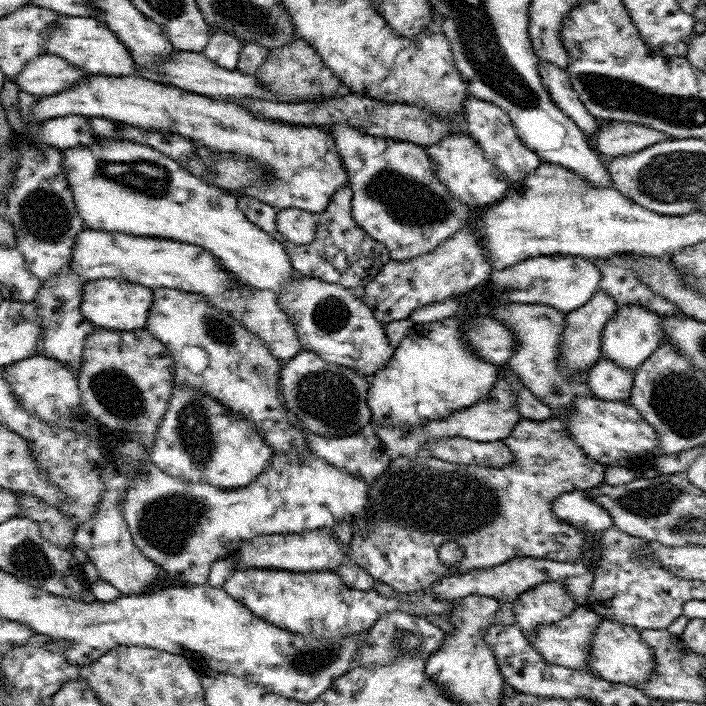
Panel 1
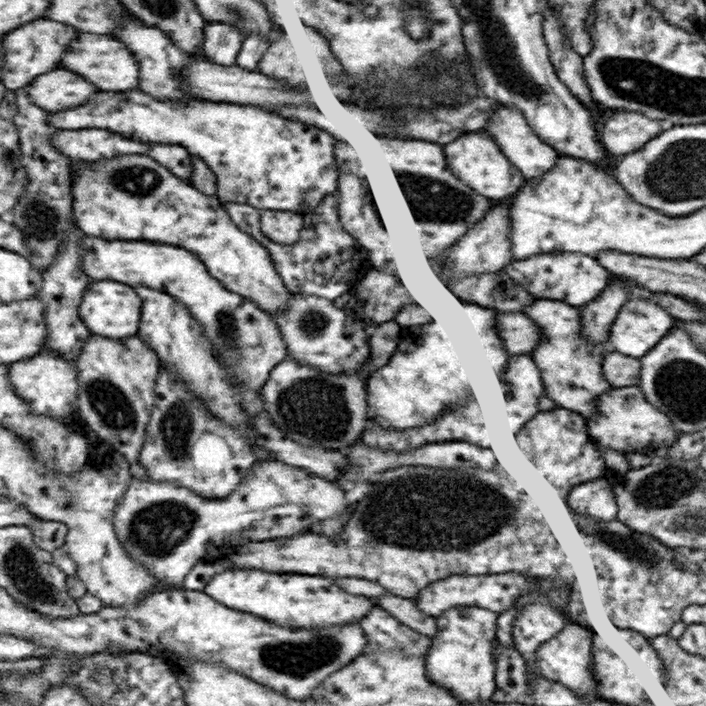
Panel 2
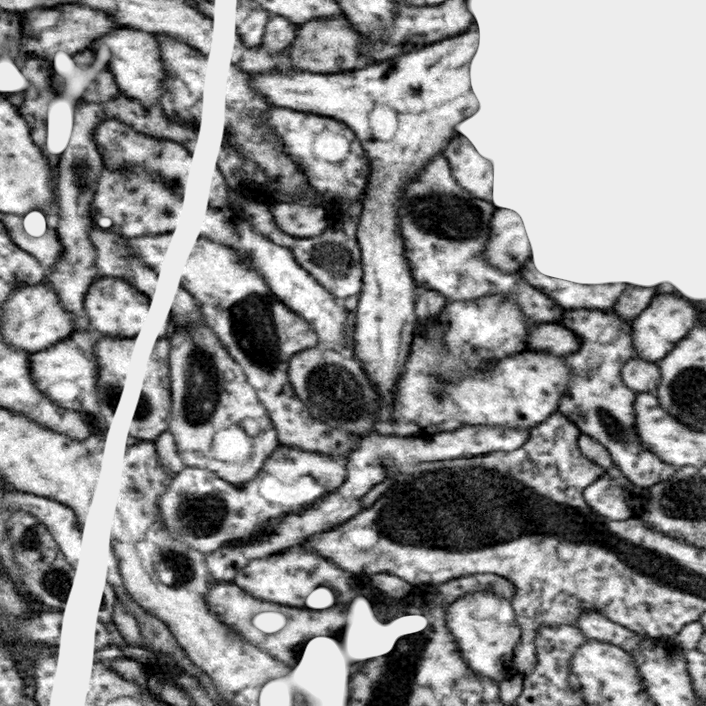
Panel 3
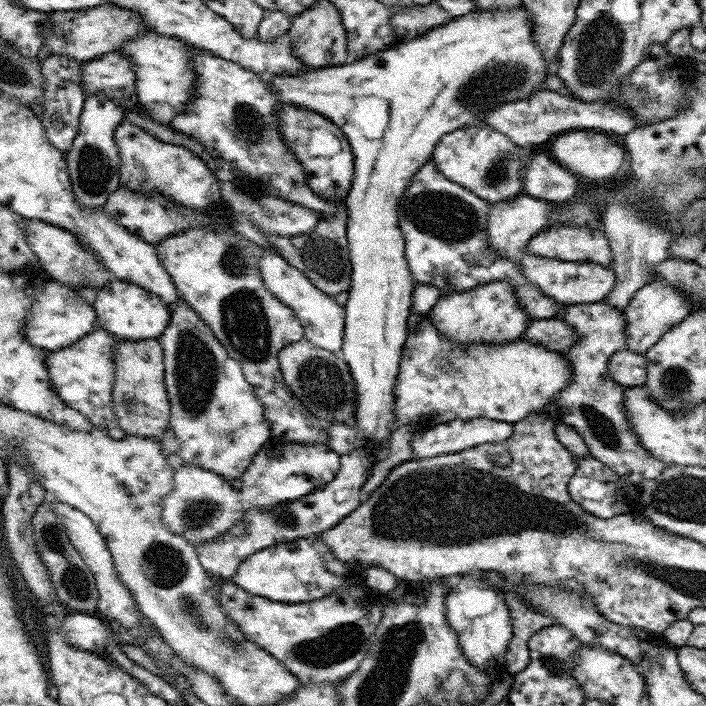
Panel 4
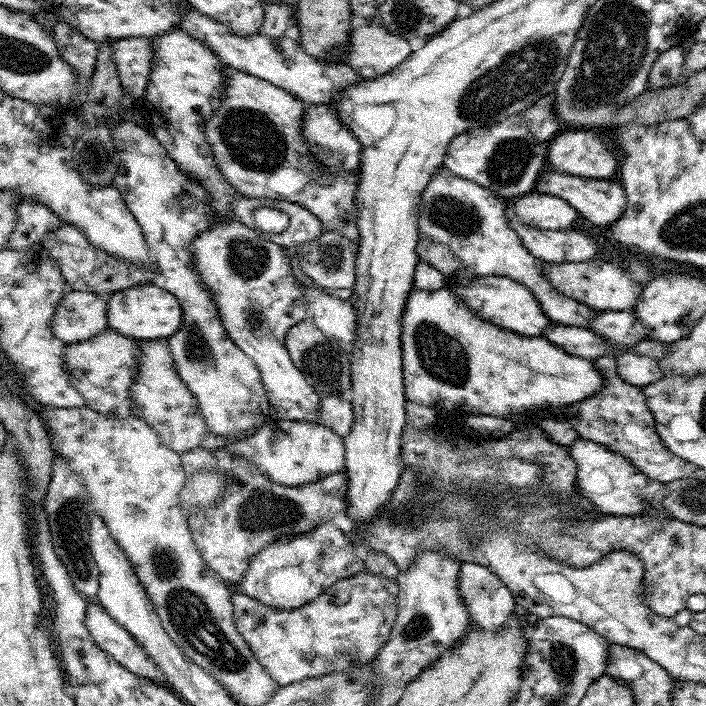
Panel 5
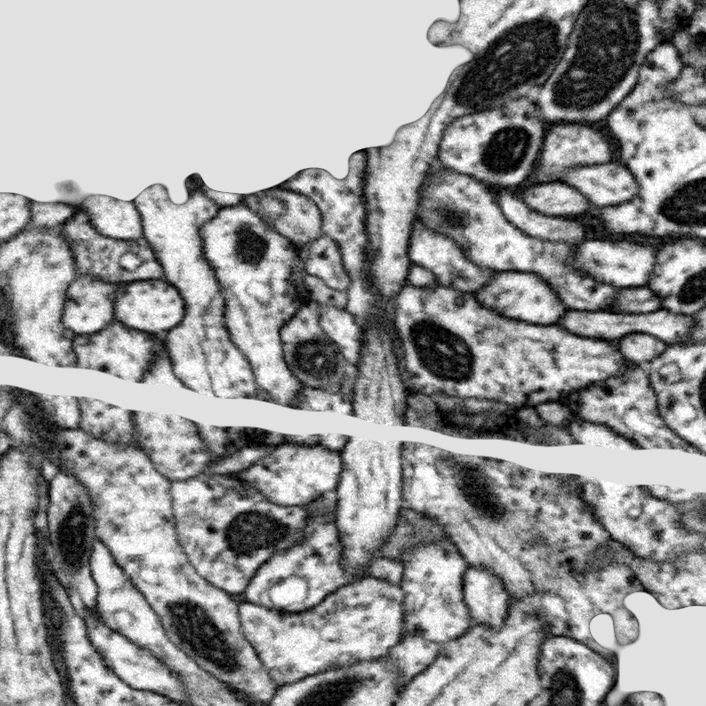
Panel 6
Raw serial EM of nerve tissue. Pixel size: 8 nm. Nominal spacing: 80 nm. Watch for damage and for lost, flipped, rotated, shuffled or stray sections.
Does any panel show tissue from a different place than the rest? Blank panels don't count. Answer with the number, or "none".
none

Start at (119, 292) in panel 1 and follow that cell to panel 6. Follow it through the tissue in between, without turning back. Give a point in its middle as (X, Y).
(154, 306)

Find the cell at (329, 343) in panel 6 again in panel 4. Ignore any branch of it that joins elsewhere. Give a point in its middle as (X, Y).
(316, 376)

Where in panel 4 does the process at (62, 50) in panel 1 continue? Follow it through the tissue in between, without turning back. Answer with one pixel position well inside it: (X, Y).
(165, 83)

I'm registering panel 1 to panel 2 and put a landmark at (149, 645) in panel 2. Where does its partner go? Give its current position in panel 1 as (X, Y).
(169, 640)

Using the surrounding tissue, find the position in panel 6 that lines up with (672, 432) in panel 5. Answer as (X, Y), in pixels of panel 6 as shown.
(669, 414)

